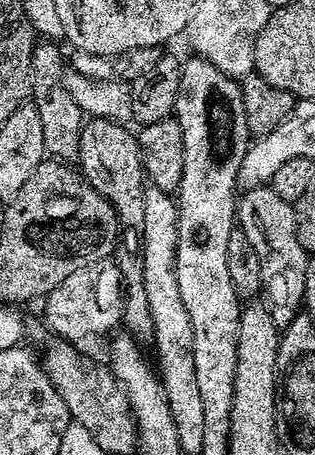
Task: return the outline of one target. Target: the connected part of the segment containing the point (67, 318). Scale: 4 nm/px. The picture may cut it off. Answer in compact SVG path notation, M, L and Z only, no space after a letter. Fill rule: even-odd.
M105 259L98 264L83 267L68 276L44 298L45 321L58 338L70 343L81 343L84 337L97 337L123 321L123 280L121 273Z

